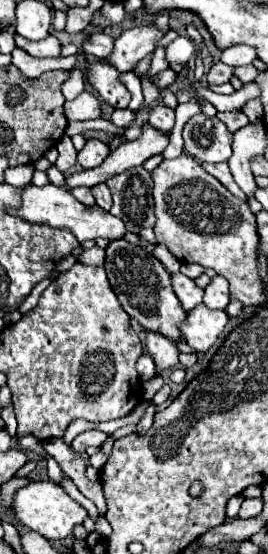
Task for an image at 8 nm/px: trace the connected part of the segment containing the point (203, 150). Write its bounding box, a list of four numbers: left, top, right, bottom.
[184,114,232,164]

